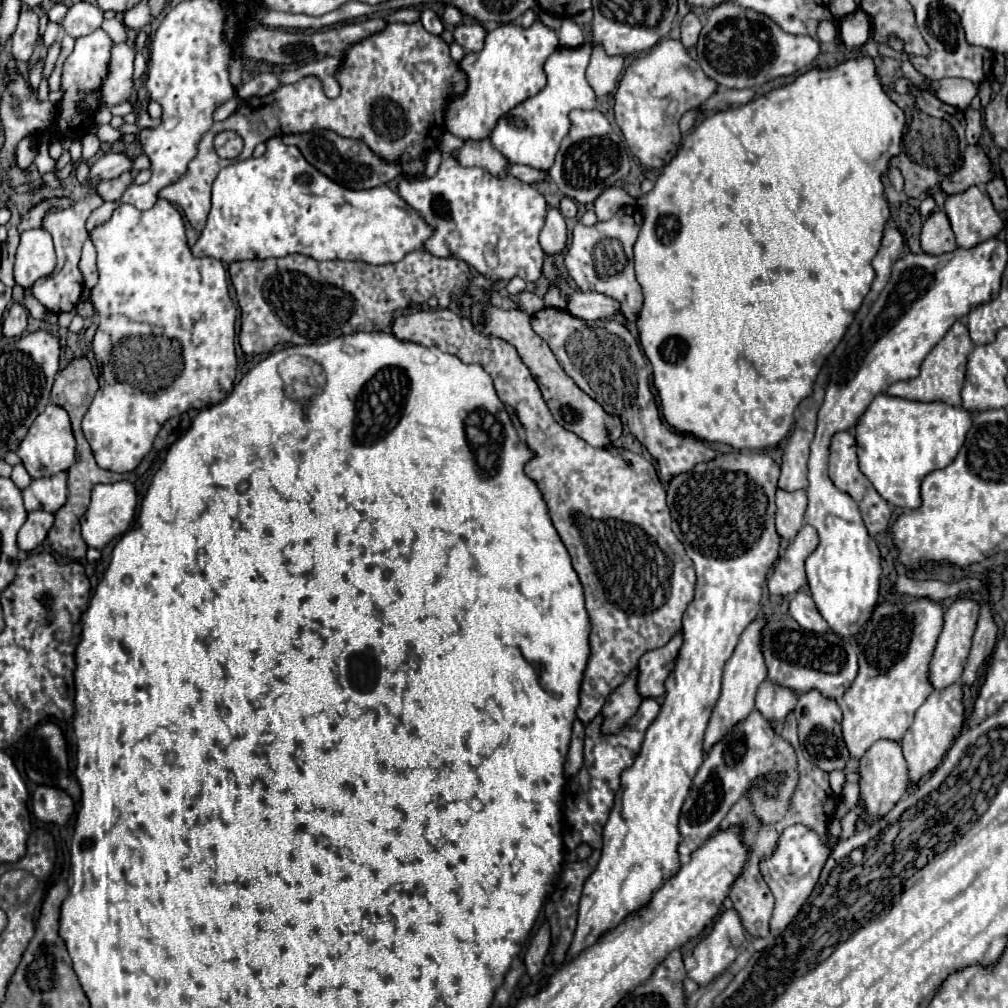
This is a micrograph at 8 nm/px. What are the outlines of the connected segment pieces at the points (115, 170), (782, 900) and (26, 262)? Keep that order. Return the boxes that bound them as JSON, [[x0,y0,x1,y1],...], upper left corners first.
[[89,152,133,184],[761,800,865,936],[15,228,55,288]]

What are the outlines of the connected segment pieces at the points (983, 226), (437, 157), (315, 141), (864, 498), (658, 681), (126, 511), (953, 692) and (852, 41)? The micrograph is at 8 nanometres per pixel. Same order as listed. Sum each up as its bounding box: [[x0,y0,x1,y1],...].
[[945,186,1003,248],[421,148,441,177],[283,130,401,190],[829,432,891,536],[637,636,683,698],[81,480,137,550],[901,682,965,784],[837,12,871,48]]

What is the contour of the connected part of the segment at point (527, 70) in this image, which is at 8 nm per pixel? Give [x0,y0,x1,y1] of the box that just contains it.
[445,18,559,140]

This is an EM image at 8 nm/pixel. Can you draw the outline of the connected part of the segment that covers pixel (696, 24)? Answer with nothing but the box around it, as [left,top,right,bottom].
[681,12,701,50]

